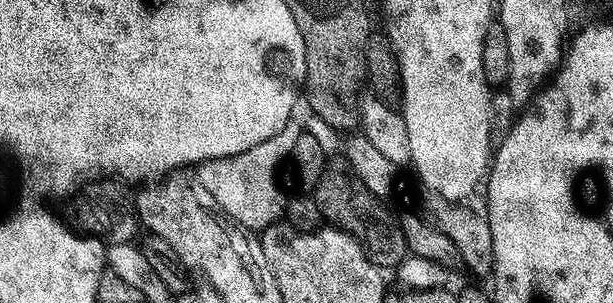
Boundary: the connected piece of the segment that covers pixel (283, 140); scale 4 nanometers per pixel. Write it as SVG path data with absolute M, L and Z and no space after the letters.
M297 119L287 122L281 133L275 134L269 139L255 145L245 153L235 154L233 157L207 159L198 166L198 184L204 190L204 194L211 200L228 218L244 230L259 233L271 224L280 222L286 214L287 201L277 183L277 171L279 167L290 158L293 146L303 131Z

